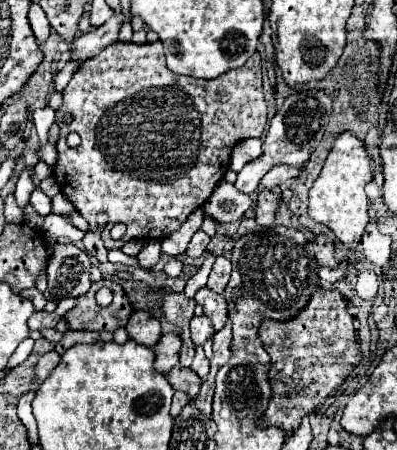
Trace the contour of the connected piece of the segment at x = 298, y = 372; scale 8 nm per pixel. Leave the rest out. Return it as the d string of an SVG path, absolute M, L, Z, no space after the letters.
M317 287L309 303L295 317L287 321L265 319L259 327L259 339L263 341L263 347L271 357L269 379L273 397L269 401L267 415L259 417L257 427L281 427L285 433L297 431L301 419L309 413L315 413L321 407L321 403L349 377L353 367L361 361L361 349L353 327L353 317L347 313L347 303L343 295L333 289L325 291L323 287Z

